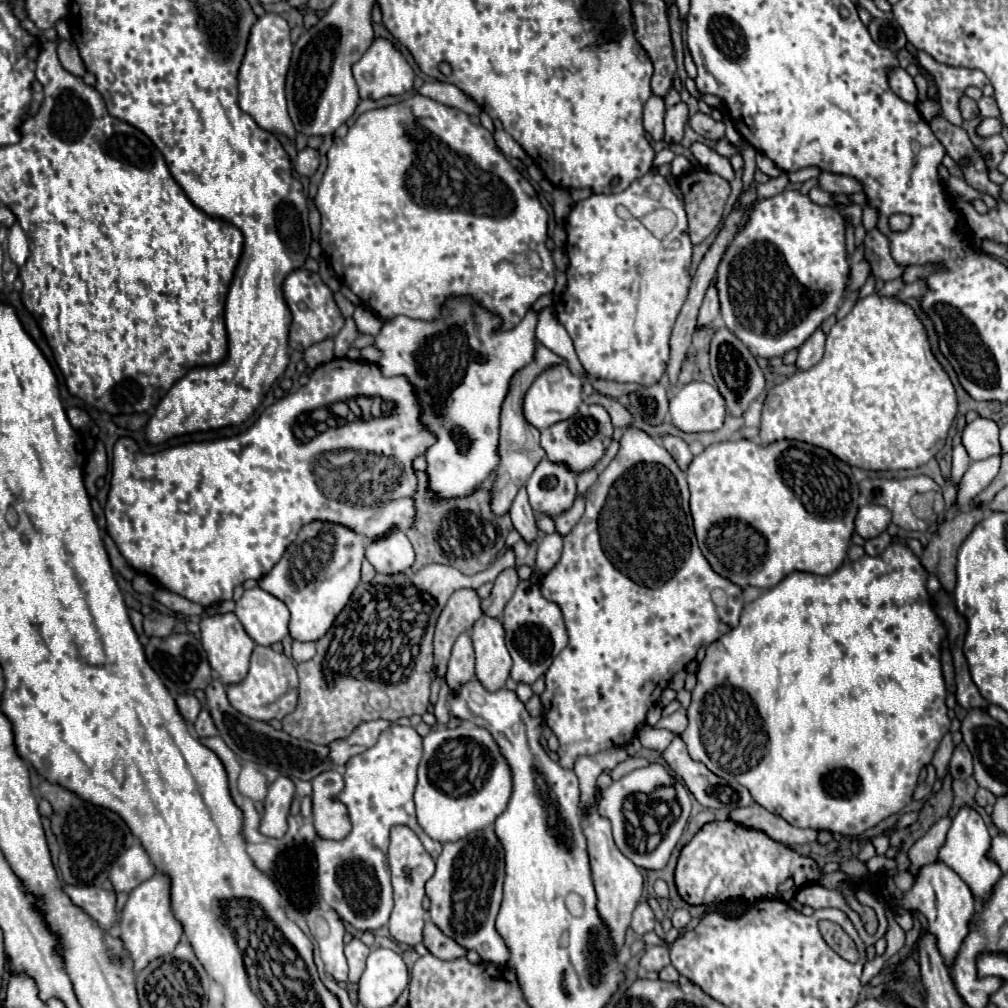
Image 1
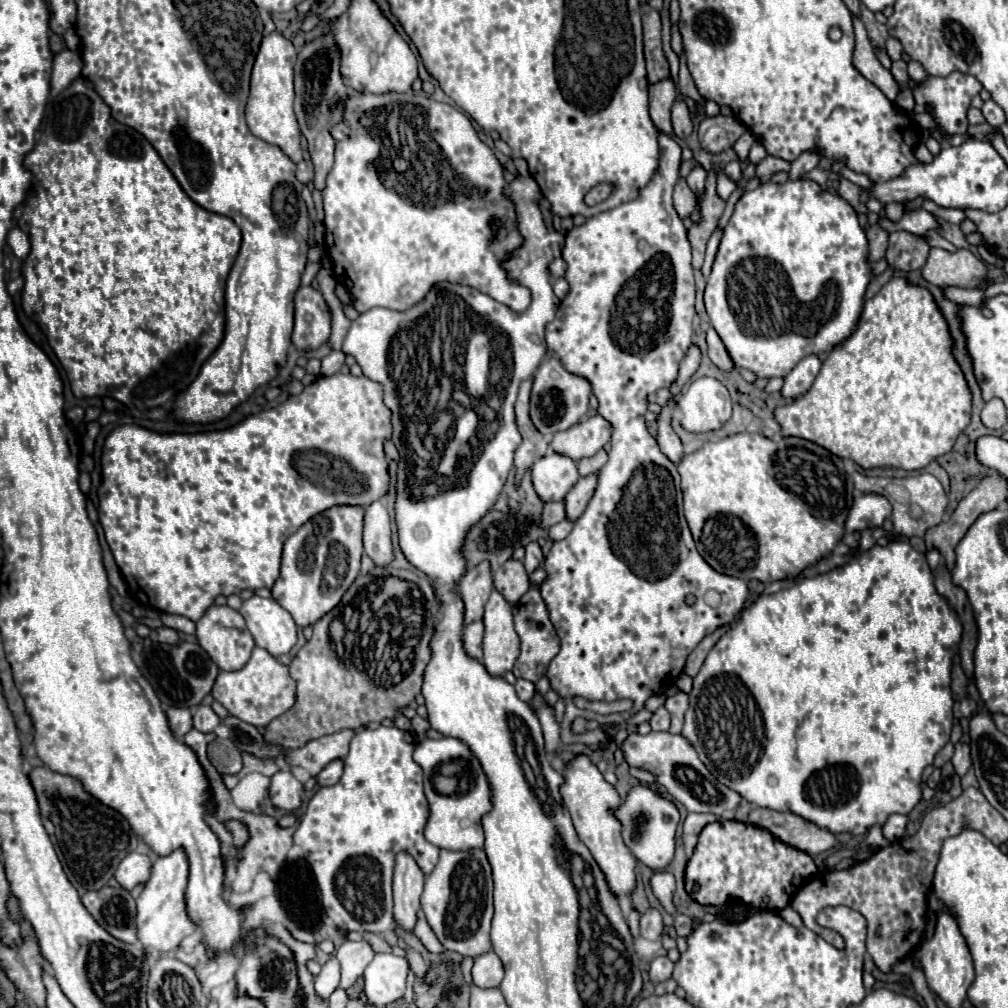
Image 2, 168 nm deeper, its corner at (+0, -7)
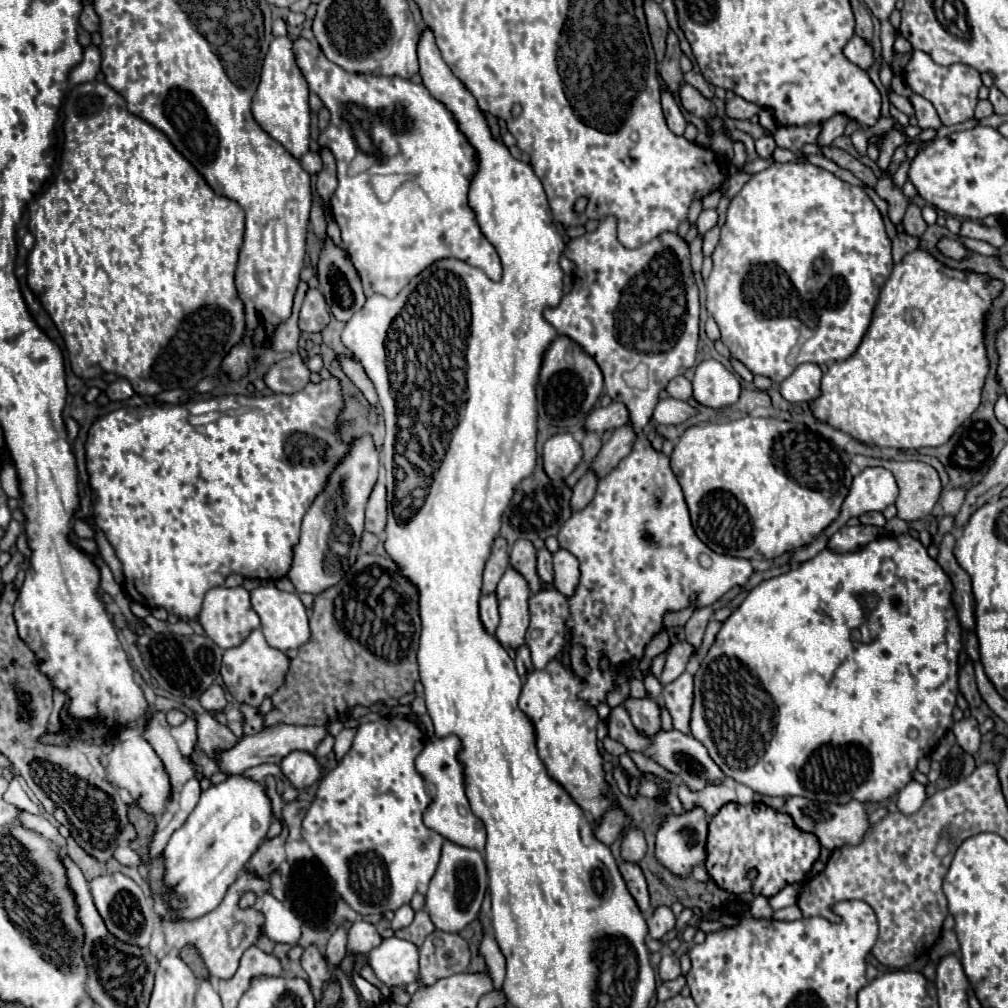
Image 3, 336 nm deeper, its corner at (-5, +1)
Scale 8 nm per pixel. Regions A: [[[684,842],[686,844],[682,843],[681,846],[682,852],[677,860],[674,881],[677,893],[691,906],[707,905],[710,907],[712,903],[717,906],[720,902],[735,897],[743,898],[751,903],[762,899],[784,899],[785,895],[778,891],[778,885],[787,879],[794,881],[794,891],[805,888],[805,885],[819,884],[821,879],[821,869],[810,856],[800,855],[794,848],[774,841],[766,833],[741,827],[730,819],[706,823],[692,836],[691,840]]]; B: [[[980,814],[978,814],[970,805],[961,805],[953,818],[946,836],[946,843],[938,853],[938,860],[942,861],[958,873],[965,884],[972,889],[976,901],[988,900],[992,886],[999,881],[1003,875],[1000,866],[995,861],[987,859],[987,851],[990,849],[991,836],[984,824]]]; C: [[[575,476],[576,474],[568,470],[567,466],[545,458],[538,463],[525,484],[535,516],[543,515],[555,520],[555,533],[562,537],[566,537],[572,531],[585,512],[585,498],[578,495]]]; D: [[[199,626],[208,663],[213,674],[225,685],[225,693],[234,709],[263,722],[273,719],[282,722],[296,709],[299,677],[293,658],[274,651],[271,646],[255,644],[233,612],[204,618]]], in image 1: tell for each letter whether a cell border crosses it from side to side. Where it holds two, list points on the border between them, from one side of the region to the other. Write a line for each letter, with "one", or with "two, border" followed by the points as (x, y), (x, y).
A: one
B: one
C: two, border (578, 495), (572, 501), (572, 504), (554, 519)
D: two, border (255, 644), (250, 655), (247, 672), (243, 679), (235, 684), (225, 686)

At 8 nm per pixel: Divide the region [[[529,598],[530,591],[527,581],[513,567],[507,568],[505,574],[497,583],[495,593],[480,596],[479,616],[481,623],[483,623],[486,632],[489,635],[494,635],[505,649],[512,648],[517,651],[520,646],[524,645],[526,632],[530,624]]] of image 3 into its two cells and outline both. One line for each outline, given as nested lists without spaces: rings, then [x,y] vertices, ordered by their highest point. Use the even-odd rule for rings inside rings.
[[[513,567],[507,568],[497,583],[495,594],[500,620],[494,636],[505,649],[517,651],[524,645],[530,624],[527,581]]]
[[[496,594],[482,595],[479,599],[479,616],[489,635],[495,635],[500,616]]]

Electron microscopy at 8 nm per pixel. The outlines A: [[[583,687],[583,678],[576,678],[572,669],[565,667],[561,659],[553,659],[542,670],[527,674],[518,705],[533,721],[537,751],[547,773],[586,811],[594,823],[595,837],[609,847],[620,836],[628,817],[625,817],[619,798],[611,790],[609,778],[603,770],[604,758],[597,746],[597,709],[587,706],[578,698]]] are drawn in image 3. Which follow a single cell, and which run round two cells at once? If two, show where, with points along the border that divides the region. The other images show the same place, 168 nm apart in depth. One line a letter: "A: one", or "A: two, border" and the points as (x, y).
A: two, border (621, 809), (612, 809), (594, 825)

